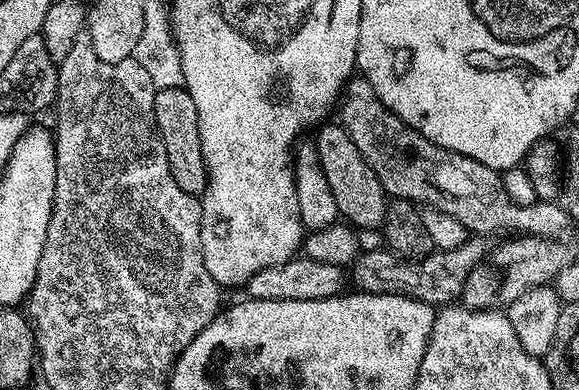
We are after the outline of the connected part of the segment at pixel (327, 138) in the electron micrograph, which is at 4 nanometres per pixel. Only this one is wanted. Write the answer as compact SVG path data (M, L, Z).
M320 124L317 129L319 134L313 137L313 142L321 159L321 171L325 171L325 179L329 179L329 189L333 191L333 199L337 199L340 218L359 231L379 229L386 219L388 193L361 151L357 151L357 143L349 139L349 131L345 131L342 124L331 124Z

